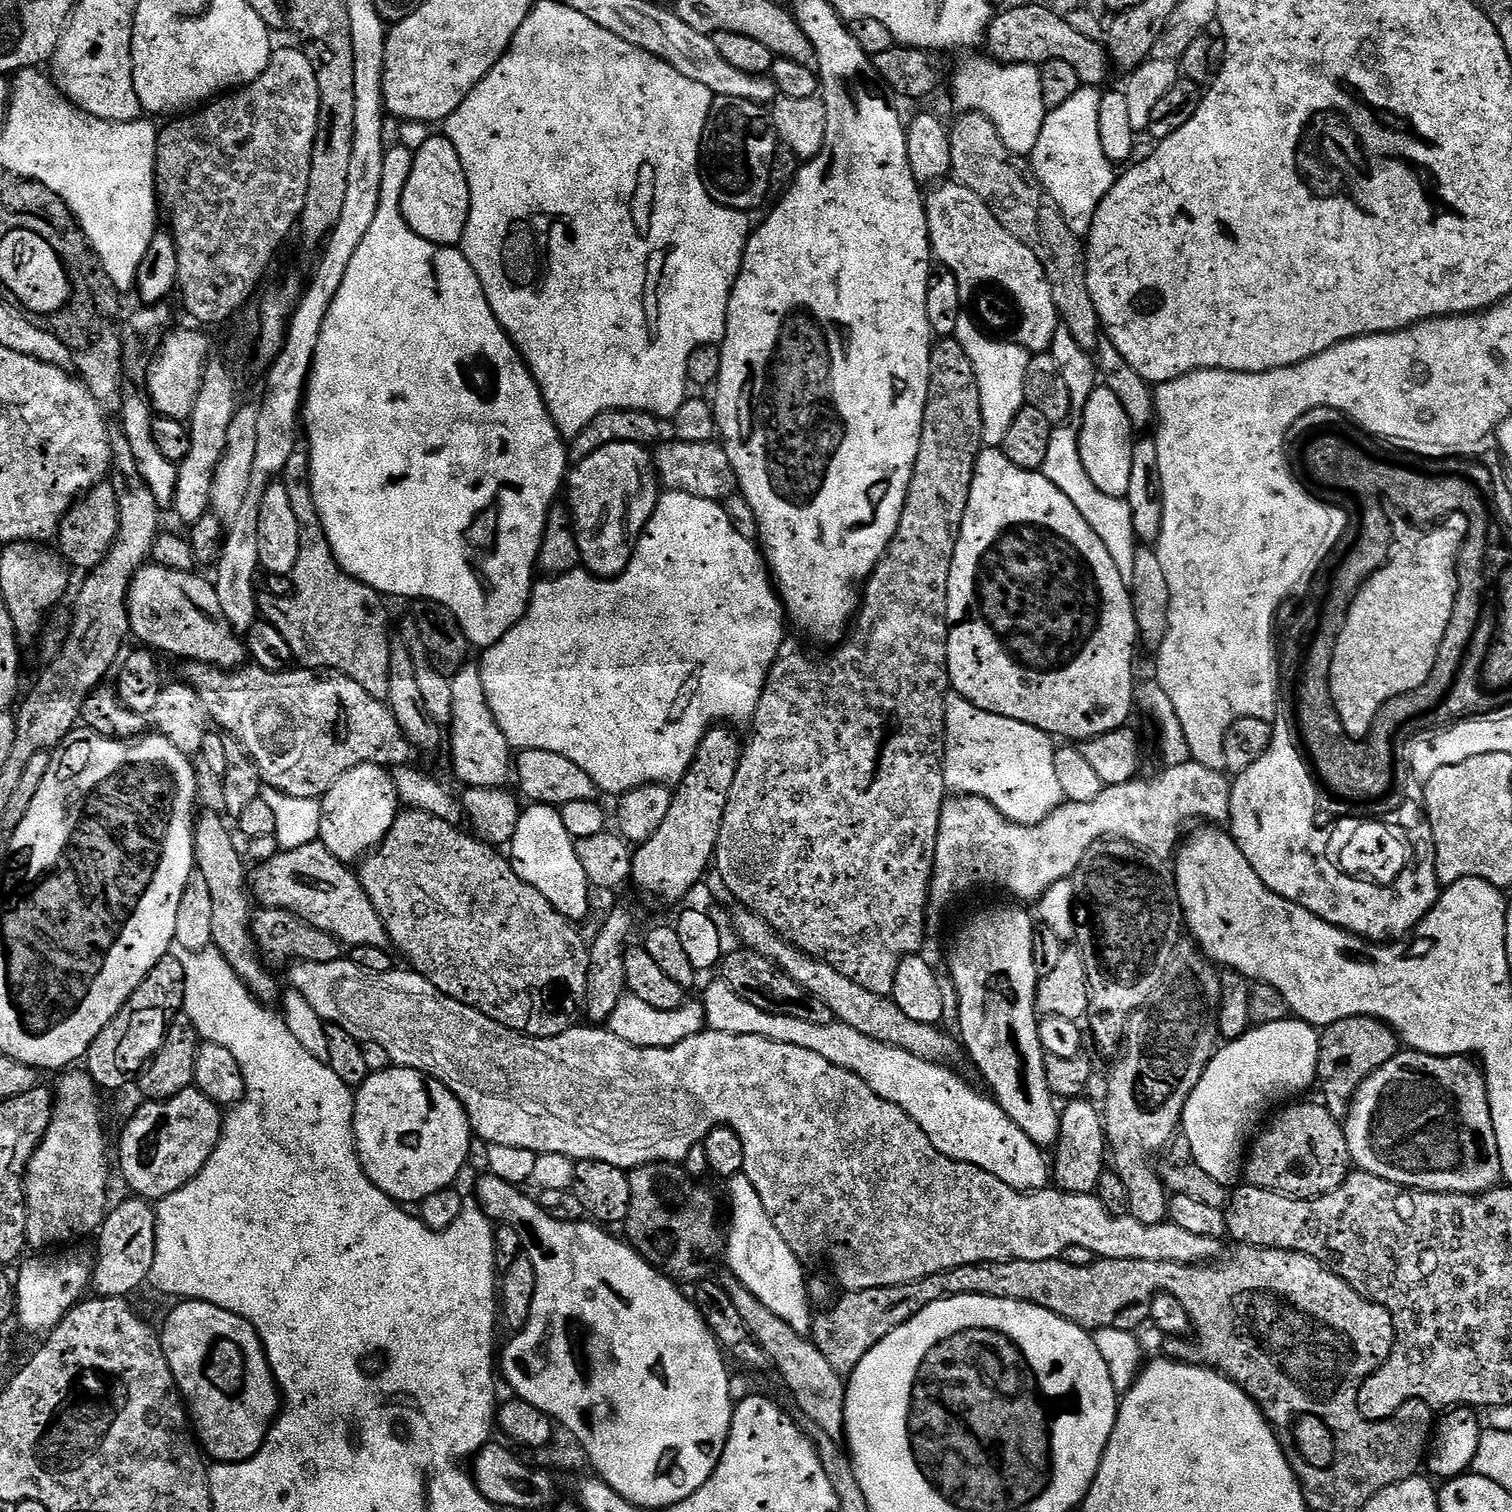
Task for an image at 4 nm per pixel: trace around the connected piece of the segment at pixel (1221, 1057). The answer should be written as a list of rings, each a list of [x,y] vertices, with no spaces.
[[[1287,1018],[1249,1027],[1244,1035],[1227,1041],[1213,1056],[1184,1107],[1182,1136],[1184,1132],[1188,1139],[1191,1159],[1214,1182],[1235,1185],[1244,1171],[1250,1141],[1269,1113],[1317,1083],[1320,1037],[1321,1033],[1306,1021]]]

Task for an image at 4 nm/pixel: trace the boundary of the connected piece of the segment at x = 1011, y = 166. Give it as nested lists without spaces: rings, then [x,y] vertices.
[[[965,112],[961,120],[951,125],[950,128],[950,162],[952,163],[951,175],[955,183],[966,186],[986,202],[986,206],[1014,234],[1014,238],[1021,240],[1030,250],[1034,250],[1034,258],[1042,262],[1042,270],[1046,270],[1046,278],[1050,282],[1050,294],[1054,294],[1054,306],[1058,310],[1062,326],[1074,336],[1074,340],[1082,346],[1082,350],[1095,353],[1099,349],[1102,339],[1102,329],[1098,310],[1094,310],[1094,301],[1090,299],[1090,286],[1086,286],[1086,244],[1081,237],[1066,226],[1066,218],[1058,210],[1058,206],[1046,194],[1046,190],[1038,182],[1031,163],[1023,156],[1016,156],[1006,148],[1006,143],[995,129],[990,118],[978,112]]]

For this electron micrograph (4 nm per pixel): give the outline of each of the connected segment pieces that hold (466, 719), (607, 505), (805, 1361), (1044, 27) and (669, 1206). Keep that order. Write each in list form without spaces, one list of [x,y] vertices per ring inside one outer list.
[[[469,662],[461,666],[450,677],[450,706],[452,707],[452,737],[446,744],[452,747],[452,768],[456,776],[469,788],[503,789],[514,776],[514,749],[506,734],[498,726],[488,705],[486,690],[482,690],[480,665]]]
[[[610,443],[590,458],[575,461],[566,477],[567,507],[572,513],[580,563],[593,576],[621,576],[632,560],[636,543],[658,506],[654,456],[645,445]]]
[[[728,1274],[722,1283],[730,1294],[730,1302],[734,1302],[734,1310],[738,1310],[742,1322],[746,1322],[746,1330],[766,1350],[769,1365],[780,1375],[780,1380],[792,1391],[792,1400],[800,1407],[800,1412],[809,1420],[812,1428],[822,1430],[831,1440],[839,1441],[844,1434],[844,1411],[846,1410],[846,1380],[826,1362],[826,1356],[811,1339],[799,1336],[782,1318],[778,1318],[772,1310],[766,1310],[746,1286],[735,1276]]]
[[[1020,4],[1004,13],[993,15],[986,33],[987,55],[1001,64],[1041,65],[1046,62],[1066,62],[1078,70],[1081,85],[1100,88],[1108,80],[1110,61],[1107,47],[1101,42],[1085,38],[1070,26],[1070,22],[1044,4]]]
[[[676,1162],[631,1169],[628,1181],[630,1214],[622,1225],[628,1231],[627,1243],[670,1280],[691,1285],[705,1279],[711,1273],[712,1260],[721,1259],[726,1244],[721,1229],[716,1229],[716,1204],[704,1184],[688,1177]]]

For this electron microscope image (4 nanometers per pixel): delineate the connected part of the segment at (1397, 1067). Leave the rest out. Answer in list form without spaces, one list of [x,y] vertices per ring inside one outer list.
[[[1401,1050],[1396,1053],[1386,1066],[1374,1070],[1362,1086],[1354,1094],[1354,1098],[1348,1107],[1348,1114],[1342,1123],[1346,1134],[1346,1146],[1352,1155],[1353,1165],[1359,1171],[1369,1172],[1378,1178],[1386,1178],[1386,1182],[1394,1182],[1402,1188],[1419,1190],[1422,1192],[1458,1192],[1462,1196],[1475,1196],[1492,1191],[1501,1183],[1504,1171],[1502,1170],[1502,1158],[1498,1154],[1498,1134],[1494,1134],[1494,1118],[1490,1114],[1490,1102],[1488,1101],[1488,1082],[1484,1073],[1467,1056],[1431,1056],[1425,1052]]]

